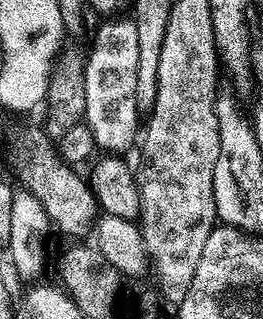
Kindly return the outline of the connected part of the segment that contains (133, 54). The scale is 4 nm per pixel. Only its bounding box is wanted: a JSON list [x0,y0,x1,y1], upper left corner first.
[84,18,140,154]

